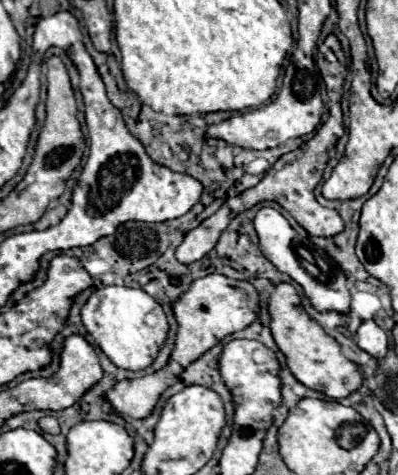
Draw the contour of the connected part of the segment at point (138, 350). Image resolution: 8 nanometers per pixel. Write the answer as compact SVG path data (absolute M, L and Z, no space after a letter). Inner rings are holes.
M133 287L97 289L83 307L81 317L85 329L91 333L101 351L117 367L129 371L147 369L155 361L169 333L169 321L163 307L149 293Z

